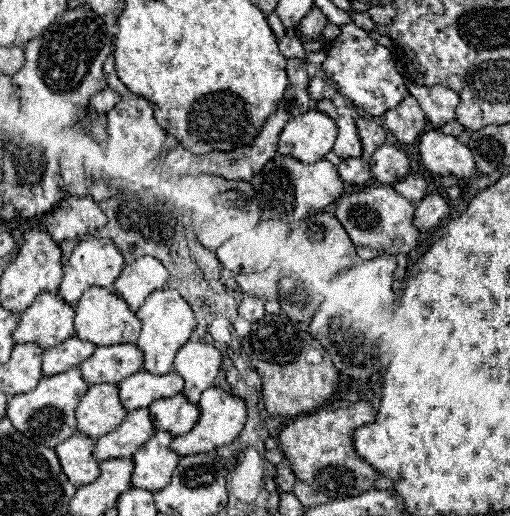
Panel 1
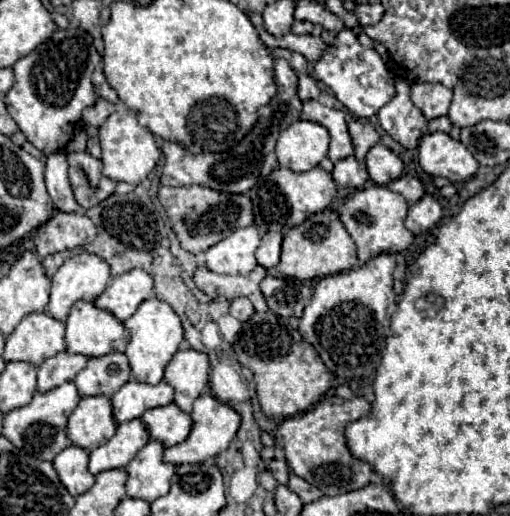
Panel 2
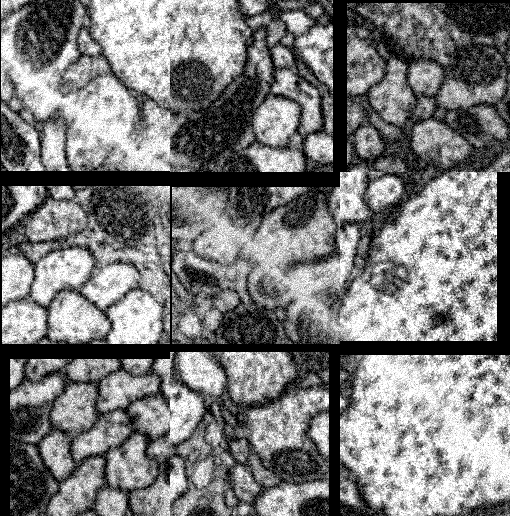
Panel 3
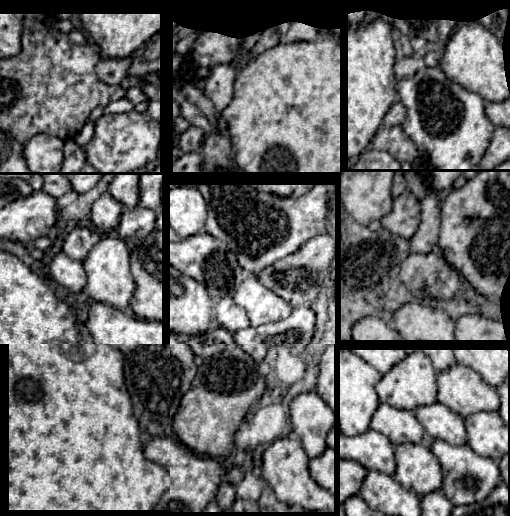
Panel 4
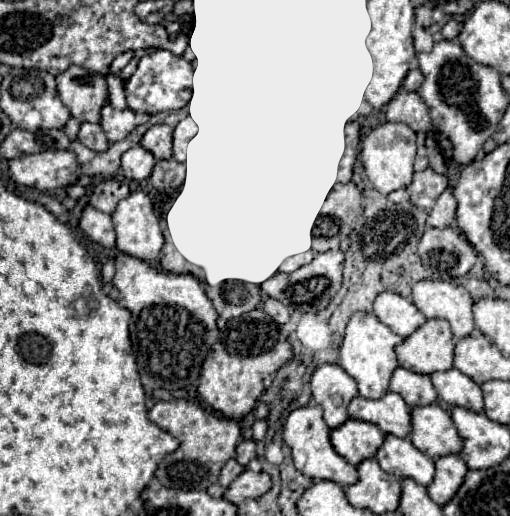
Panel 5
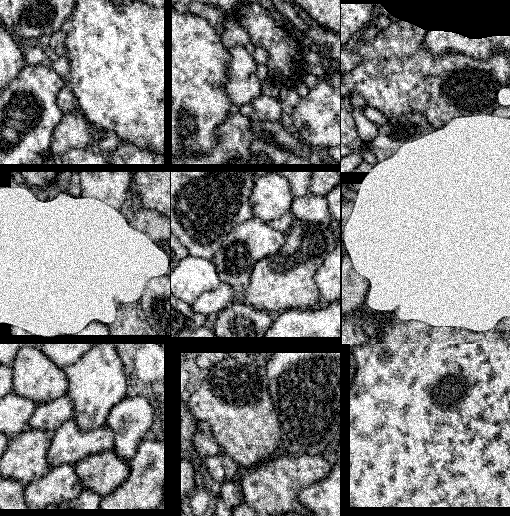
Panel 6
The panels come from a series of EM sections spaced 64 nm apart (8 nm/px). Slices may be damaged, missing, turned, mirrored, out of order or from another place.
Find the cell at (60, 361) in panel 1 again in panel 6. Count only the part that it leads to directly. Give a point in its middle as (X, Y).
(10, 416)

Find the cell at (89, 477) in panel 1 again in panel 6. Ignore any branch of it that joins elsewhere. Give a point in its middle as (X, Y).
(7, 496)

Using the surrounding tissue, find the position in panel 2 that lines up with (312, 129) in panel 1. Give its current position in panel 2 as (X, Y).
(307, 133)

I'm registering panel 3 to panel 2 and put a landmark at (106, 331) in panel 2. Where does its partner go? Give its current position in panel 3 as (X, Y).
(92, 314)

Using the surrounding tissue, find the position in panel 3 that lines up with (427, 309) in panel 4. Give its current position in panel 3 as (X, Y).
(56, 260)

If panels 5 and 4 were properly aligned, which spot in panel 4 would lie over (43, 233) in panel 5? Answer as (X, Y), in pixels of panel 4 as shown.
(17, 285)

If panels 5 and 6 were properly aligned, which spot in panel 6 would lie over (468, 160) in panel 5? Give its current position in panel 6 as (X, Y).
(27, 179)

